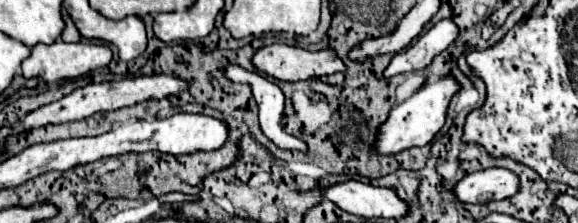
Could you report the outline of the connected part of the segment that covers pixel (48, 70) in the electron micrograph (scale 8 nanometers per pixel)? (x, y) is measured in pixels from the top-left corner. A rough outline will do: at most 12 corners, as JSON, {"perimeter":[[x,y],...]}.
{"perimeter":[[38,44],[22,62],[24,78],[56,82],[104,68],[104,44]]}

